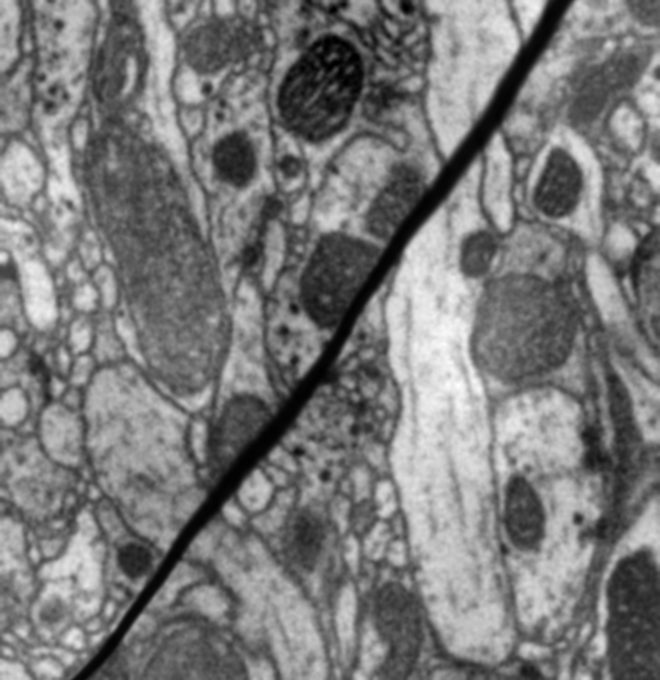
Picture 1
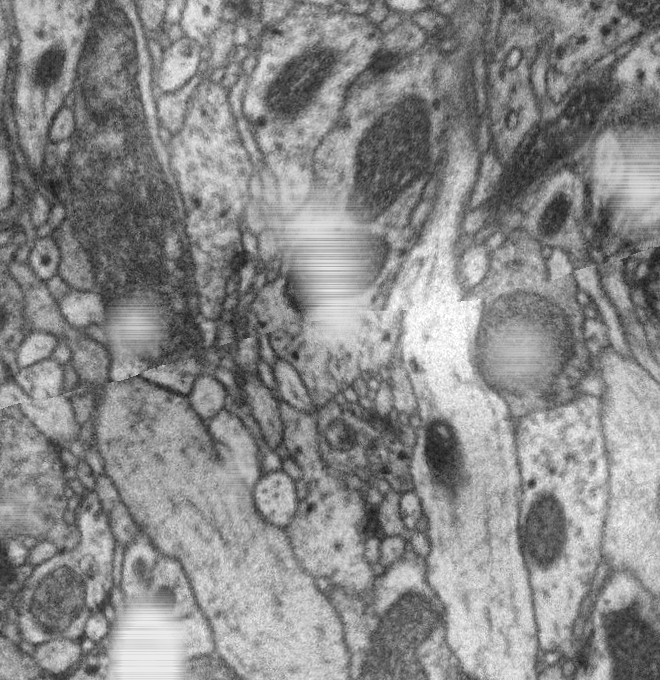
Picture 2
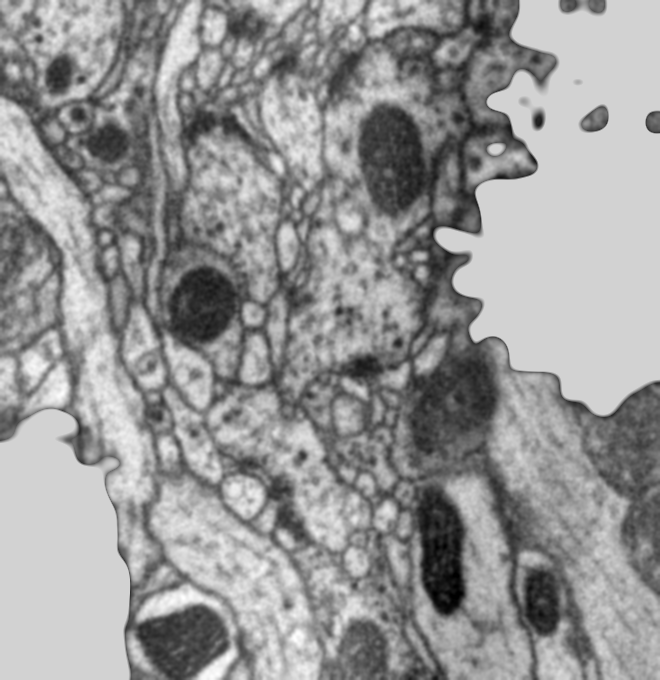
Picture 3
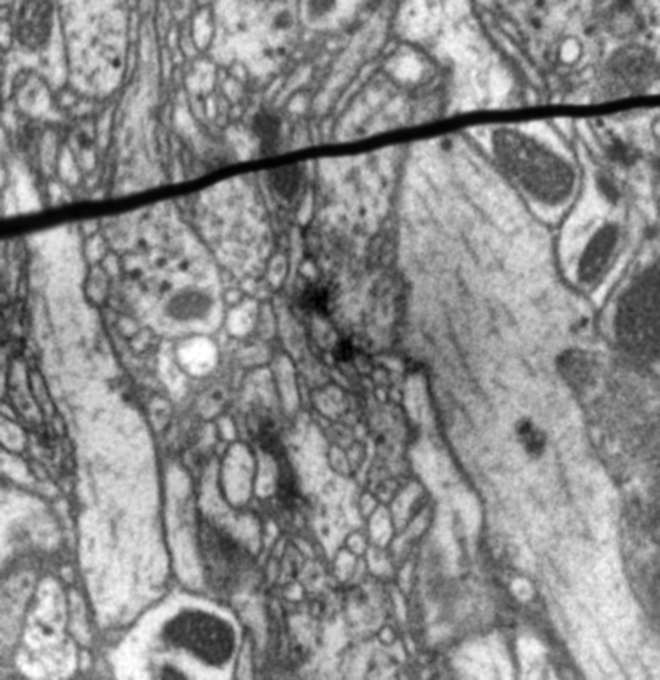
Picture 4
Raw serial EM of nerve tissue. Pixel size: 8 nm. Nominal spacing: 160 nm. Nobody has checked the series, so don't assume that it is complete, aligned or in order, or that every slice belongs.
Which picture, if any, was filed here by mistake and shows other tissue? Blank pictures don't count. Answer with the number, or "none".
none

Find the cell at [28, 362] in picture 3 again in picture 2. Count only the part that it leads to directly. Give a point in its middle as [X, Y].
[39, 346]

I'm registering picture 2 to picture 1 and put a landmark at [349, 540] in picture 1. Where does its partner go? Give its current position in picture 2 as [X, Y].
[375, 547]

